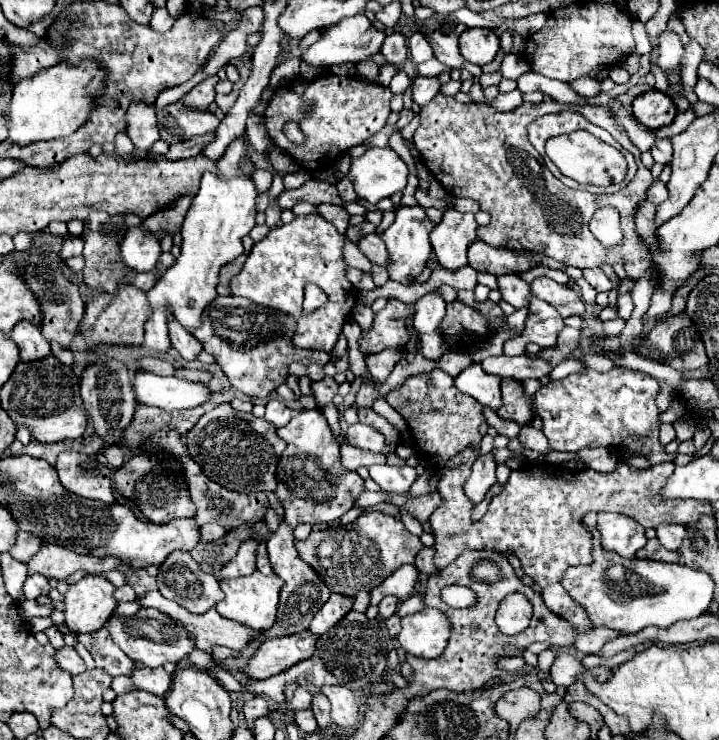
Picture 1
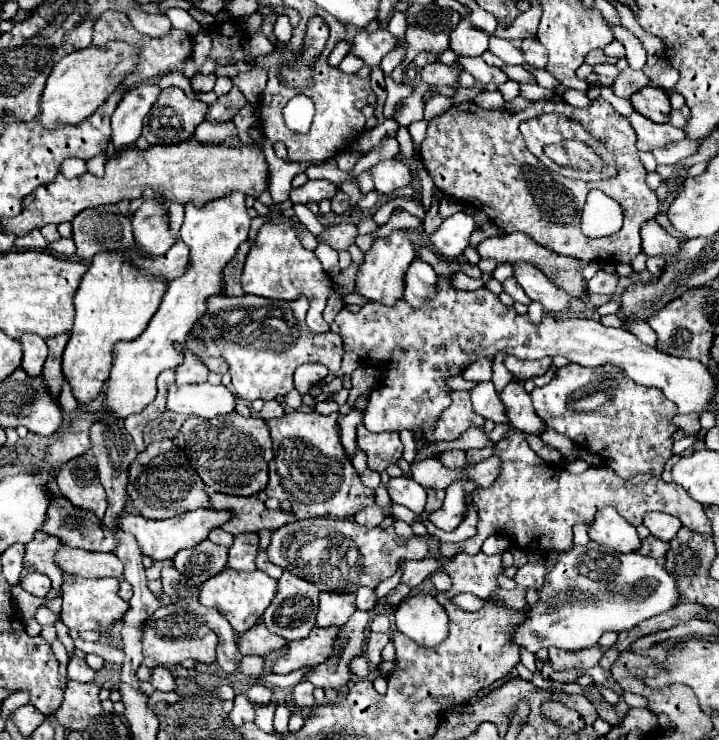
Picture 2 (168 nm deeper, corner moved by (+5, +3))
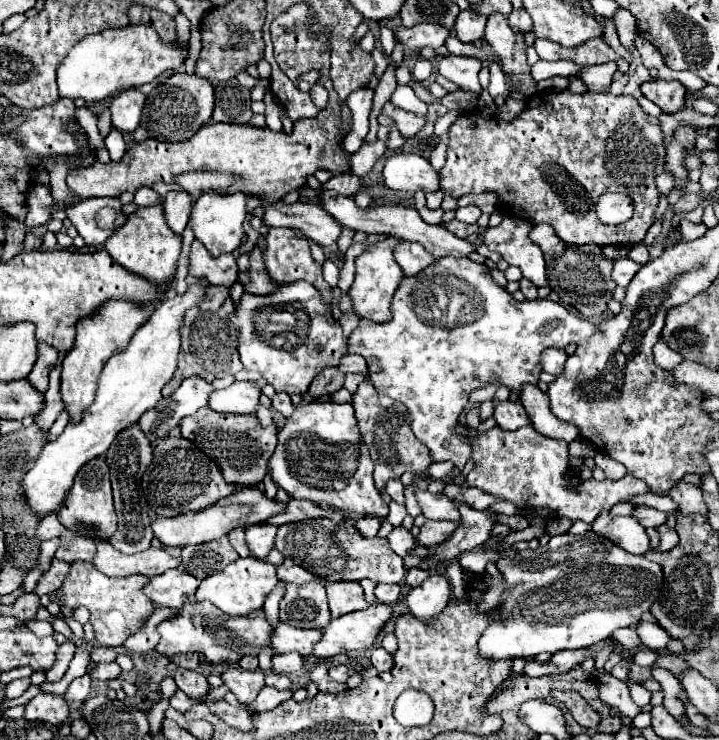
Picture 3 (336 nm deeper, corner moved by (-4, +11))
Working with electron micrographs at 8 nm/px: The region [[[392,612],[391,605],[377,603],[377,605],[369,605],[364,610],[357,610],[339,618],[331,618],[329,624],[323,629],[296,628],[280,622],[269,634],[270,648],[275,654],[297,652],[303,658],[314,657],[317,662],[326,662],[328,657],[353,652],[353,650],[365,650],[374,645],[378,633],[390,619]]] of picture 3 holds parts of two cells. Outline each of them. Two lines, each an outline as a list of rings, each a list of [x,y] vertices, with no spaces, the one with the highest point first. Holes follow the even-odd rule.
[[[377,603],[364,610],[331,618],[321,629],[322,637],[311,648],[311,657],[317,662],[326,662],[328,657],[370,648],[392,612],[391,605]]]
[[[280,622],[269,634],[270,648],[275,654],[297,652],[303,658],[311,657],[311,648],[319,637],[321,629],[296,628]]]

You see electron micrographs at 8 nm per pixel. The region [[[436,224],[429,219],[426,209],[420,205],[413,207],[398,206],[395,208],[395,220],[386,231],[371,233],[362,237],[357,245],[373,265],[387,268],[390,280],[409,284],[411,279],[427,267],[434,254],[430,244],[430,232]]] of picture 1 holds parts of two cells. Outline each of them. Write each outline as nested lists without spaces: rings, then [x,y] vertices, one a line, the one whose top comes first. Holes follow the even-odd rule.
[[[420,205],[395,208],[394,223],[380,235],[391,260],[391,265],[387,267],[390,280],[409,284],[412,278],[417,277],[427,267],[429,260],[434,257],[430,244],[430,232],[434,227],[436,224],[429,219],[426,209]]]
[[[378,232],[362,237],[357,242],[357,245],[362,254],[364,254],[373,265],[378,265],[384,268],[391,265],[384,239],[382,239],[382,236],[380,236]]]

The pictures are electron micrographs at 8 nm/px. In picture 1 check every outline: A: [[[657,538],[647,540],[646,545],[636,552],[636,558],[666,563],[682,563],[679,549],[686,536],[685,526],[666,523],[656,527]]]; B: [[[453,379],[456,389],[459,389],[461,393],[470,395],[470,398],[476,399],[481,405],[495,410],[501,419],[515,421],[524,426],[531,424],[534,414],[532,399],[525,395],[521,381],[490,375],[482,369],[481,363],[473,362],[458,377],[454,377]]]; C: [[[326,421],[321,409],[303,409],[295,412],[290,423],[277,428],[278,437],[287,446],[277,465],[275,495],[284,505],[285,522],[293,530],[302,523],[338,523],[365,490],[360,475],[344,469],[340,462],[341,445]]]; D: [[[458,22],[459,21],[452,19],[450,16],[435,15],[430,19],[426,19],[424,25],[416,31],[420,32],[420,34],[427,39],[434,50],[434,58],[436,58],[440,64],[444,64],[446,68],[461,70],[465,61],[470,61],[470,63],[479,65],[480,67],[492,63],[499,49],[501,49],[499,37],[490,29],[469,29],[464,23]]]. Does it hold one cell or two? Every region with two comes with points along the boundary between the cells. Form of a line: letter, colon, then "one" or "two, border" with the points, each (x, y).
A: two, border (657, 538), (665, 548), (678, 552)
B: two, border (501, 378), (499, 383), (501, 404), (495, 410)
C: one
D: two, border (468, 29), (458, 40), (459, 52), (465, 60)

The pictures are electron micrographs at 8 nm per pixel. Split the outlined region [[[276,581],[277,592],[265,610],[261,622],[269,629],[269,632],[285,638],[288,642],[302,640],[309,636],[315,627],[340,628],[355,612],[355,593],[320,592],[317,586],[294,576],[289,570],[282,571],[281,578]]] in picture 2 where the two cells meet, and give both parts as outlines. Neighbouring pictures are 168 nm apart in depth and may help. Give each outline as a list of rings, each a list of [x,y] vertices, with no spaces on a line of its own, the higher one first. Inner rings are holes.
[[[289,570],[282,571],[281,578],[276,581],[277,592],[265,610],[261,622],[269,629],[269,632],[285,638],[288,642],[302,640],[302,638],[309,636],[311,630],[316,627],[320,591],[317,586],[294,576]]]
[[[320,592],[316,627],[342,626],[348,622],[356,609],[355,593]]]

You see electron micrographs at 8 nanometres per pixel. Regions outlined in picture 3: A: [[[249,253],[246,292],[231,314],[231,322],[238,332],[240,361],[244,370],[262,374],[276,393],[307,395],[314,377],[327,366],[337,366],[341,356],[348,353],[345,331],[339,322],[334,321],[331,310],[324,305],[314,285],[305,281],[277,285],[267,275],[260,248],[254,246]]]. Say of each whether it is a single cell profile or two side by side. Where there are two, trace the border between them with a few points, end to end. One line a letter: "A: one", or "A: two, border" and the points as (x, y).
A: two, border (277, 285), (269, 293), (254, 294), (246, 292)

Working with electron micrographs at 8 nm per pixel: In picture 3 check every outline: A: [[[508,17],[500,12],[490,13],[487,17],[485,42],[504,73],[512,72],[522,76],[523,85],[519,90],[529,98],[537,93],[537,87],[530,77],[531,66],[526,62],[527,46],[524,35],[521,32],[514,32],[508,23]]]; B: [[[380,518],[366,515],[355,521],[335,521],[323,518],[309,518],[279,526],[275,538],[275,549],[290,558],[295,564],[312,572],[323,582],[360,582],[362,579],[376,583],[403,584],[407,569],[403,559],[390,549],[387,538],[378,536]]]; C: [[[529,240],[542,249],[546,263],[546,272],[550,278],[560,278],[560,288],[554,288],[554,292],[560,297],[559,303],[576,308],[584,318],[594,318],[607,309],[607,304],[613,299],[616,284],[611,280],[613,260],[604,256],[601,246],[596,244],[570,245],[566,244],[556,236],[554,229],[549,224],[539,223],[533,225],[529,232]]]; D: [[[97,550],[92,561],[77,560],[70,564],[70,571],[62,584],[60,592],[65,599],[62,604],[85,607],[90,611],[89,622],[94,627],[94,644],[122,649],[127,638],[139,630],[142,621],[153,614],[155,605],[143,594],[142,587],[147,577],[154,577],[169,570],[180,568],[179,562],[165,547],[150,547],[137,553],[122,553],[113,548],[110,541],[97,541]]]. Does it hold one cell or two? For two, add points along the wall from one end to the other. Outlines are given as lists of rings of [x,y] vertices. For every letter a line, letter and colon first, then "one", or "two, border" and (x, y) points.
A: one
B: two, border (354, 521), (354, 525), (365, 536), (376, 535)
C: one
D: two, border (91, 561), (93, 565), (107, 575), (123, 576), (139, 573), (147, 576)

